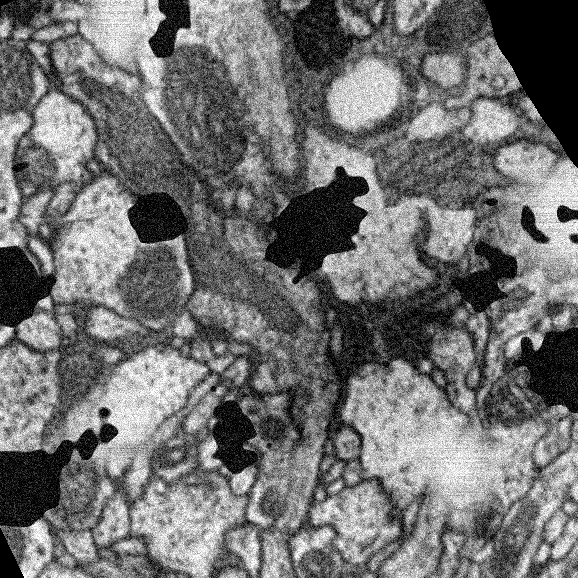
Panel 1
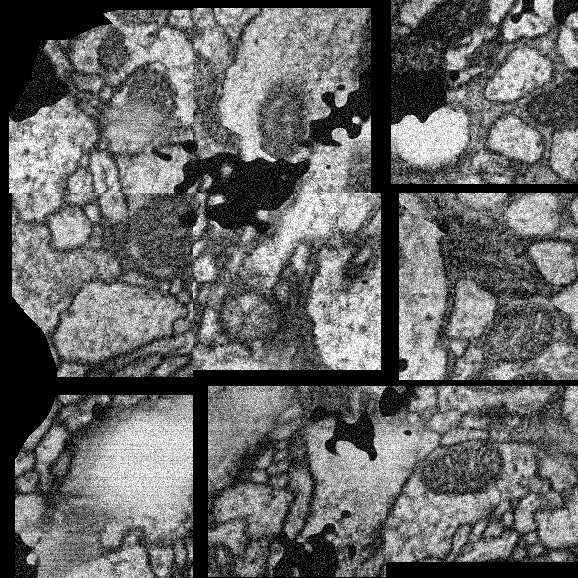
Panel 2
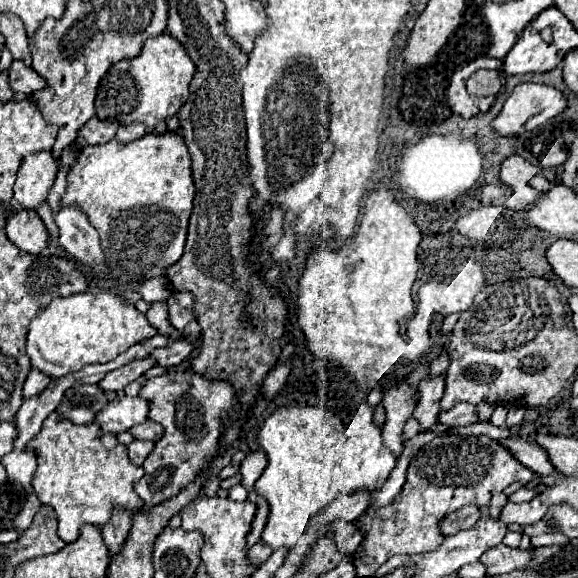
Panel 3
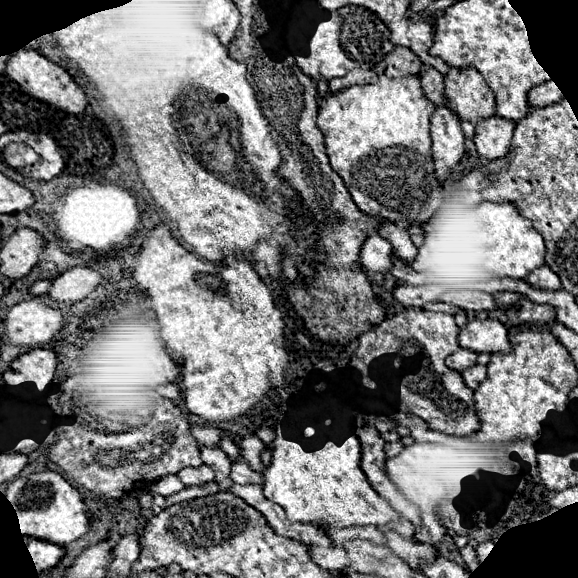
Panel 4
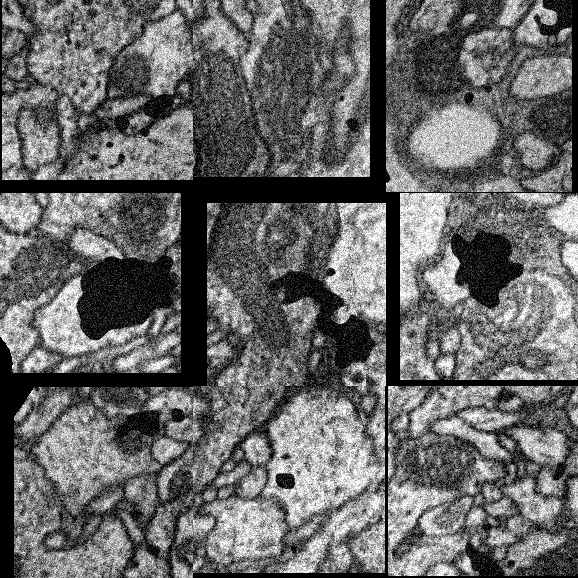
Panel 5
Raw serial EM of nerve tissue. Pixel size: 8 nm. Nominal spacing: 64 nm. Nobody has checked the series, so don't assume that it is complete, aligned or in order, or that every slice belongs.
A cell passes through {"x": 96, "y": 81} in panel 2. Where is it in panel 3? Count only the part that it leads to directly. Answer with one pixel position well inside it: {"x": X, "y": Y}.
{"x": 23, "y": 79}

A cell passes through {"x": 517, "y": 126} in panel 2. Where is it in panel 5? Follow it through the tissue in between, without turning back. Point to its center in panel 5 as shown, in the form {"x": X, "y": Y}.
{"x": 537, "y": 153}

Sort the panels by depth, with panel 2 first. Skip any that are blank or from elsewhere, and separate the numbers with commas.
2, 4, 3, 1, 5

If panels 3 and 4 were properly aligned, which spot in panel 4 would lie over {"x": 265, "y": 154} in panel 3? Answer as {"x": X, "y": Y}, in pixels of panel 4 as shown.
{"x": 247, "y": 143}

